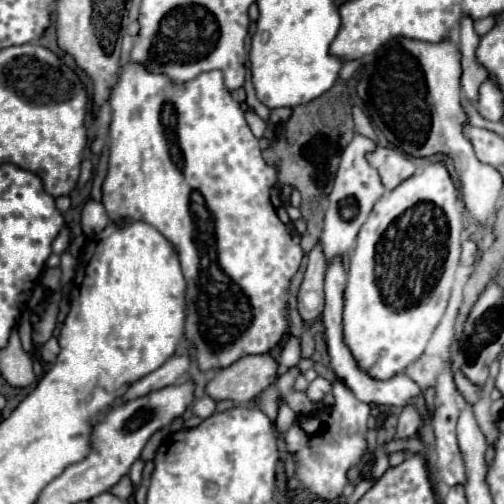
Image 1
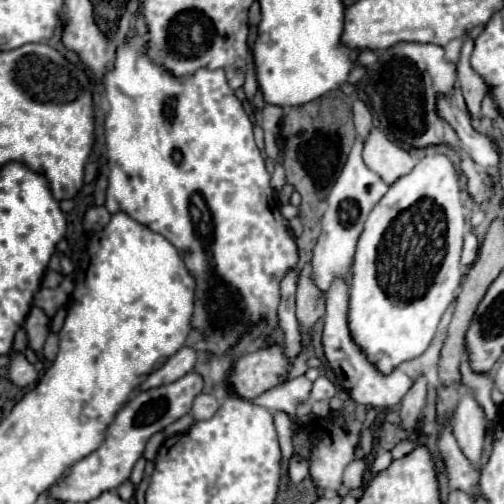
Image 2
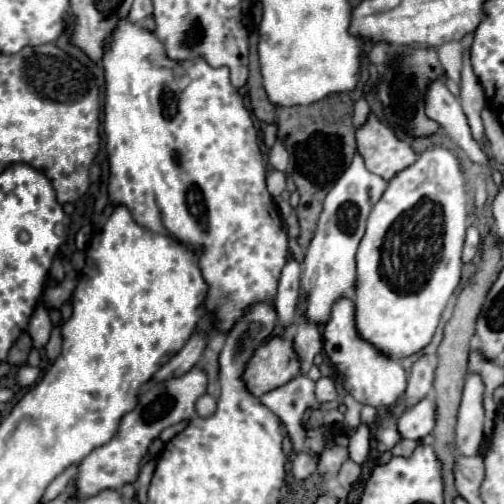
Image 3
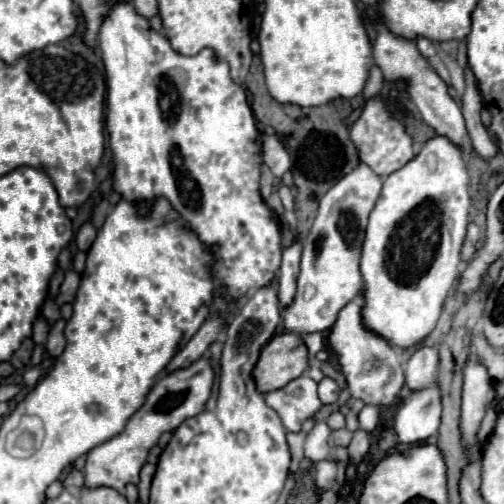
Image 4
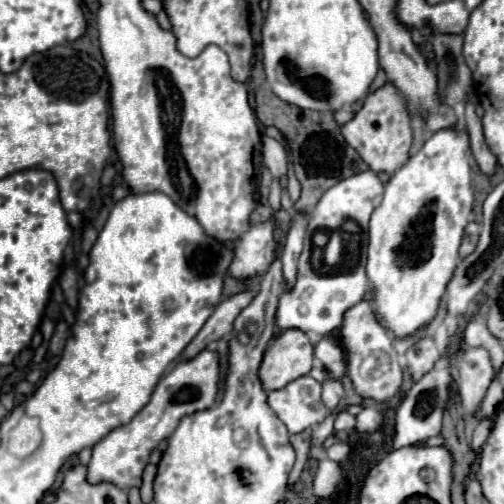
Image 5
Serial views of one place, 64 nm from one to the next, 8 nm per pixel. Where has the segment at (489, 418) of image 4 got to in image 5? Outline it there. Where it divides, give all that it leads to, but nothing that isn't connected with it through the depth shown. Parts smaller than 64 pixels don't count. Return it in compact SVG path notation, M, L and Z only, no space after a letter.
M482 420L482 422L478 422L478 426L476 426L474 432L472 432L472 440L470 440L470 448L472 448L474 452L480 452L480 450L482 450L482 446L484 446L490 430L492 430L492 420Z

